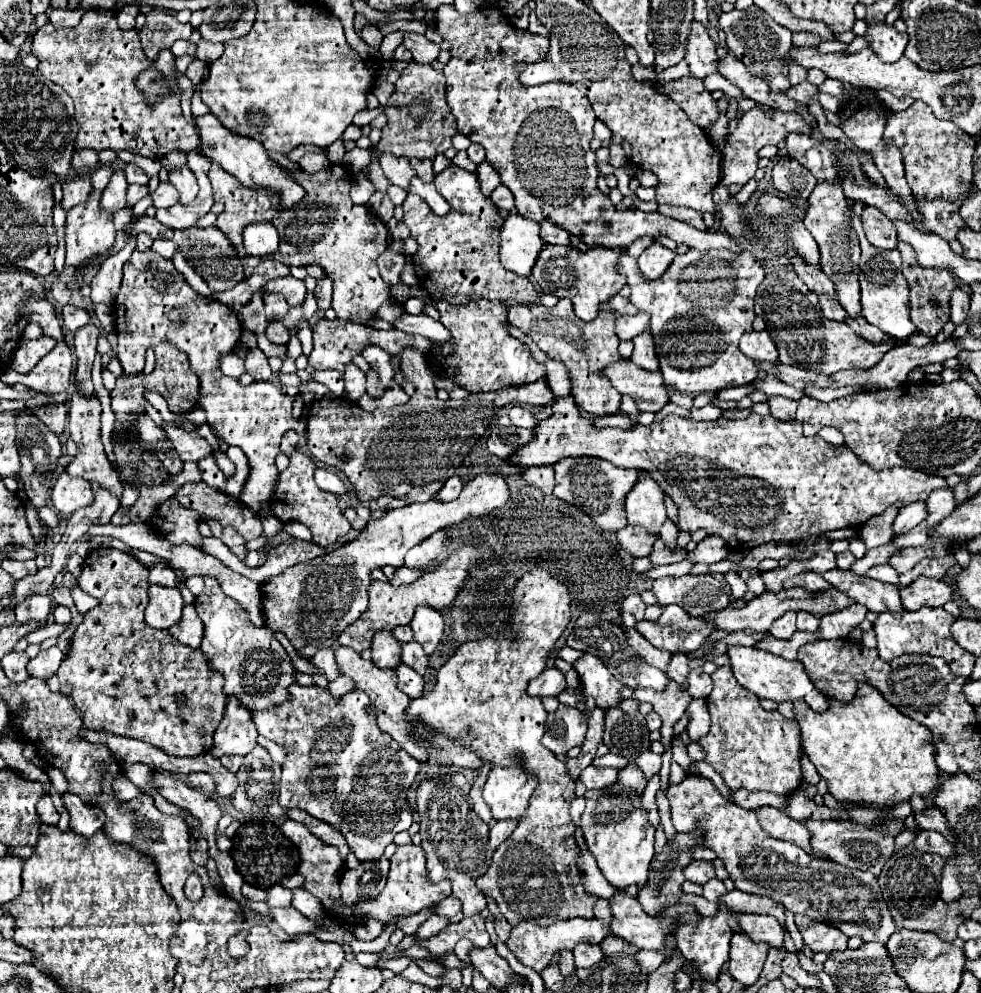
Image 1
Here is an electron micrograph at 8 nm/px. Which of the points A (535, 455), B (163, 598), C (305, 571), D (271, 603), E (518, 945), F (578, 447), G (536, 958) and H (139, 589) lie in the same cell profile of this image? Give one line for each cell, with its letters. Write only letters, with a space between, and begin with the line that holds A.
A F
B
C D
E G
H

